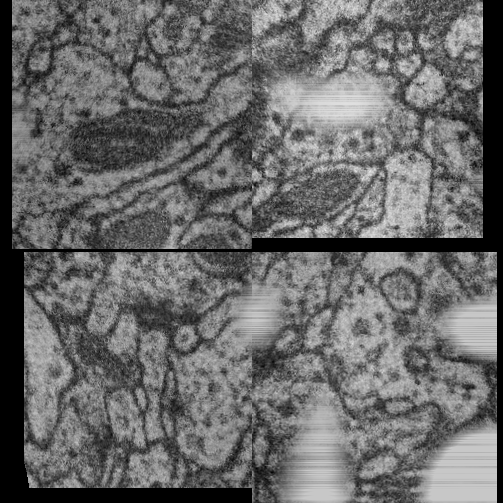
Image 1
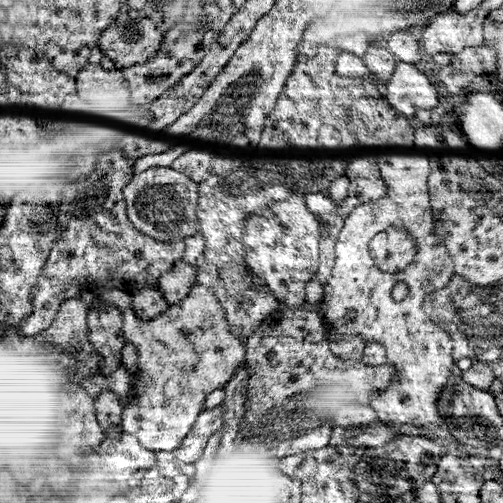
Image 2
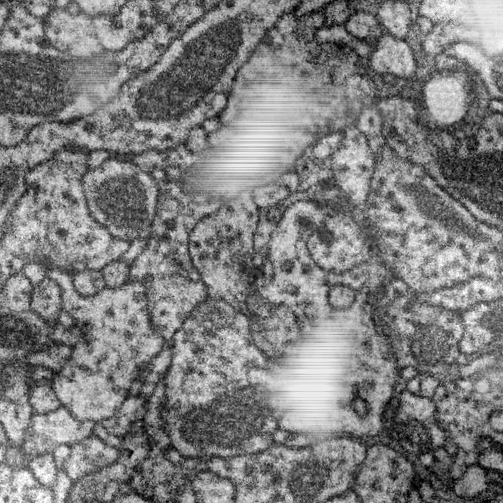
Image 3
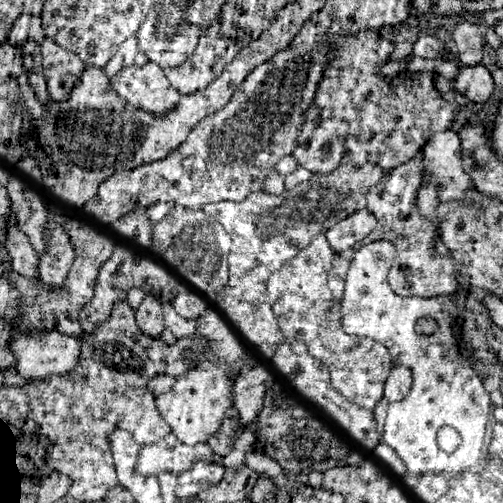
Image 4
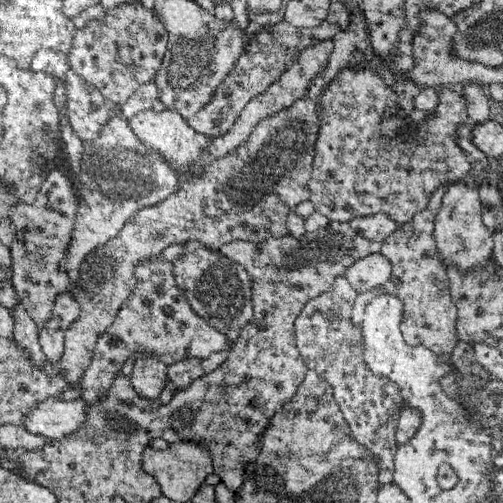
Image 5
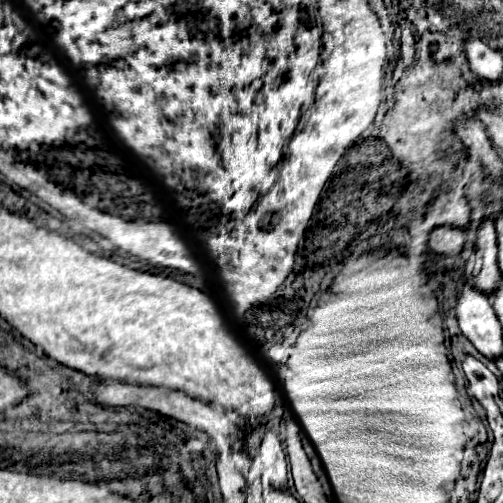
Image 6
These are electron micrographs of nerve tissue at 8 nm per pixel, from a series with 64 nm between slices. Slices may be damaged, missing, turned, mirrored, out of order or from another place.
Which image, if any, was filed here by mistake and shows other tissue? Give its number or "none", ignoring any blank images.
6

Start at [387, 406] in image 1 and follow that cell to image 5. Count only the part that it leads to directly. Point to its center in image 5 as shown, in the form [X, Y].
[409, 422]

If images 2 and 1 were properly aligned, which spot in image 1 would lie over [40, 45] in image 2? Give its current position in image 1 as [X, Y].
[100, 45]

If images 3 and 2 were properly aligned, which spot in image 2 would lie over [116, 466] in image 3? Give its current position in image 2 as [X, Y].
[186, 489]

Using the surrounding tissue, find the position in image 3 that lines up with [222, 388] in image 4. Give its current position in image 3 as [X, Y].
[120, 367]

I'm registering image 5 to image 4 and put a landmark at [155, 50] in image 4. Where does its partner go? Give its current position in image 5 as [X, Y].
[171, 95]

